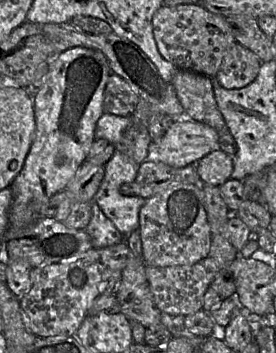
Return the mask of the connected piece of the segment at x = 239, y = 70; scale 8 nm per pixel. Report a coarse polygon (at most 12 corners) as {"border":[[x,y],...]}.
{"border":[[238,43],[215,79],[225,89],[255,80],[260,59]]}

